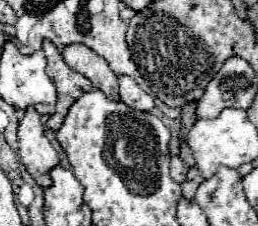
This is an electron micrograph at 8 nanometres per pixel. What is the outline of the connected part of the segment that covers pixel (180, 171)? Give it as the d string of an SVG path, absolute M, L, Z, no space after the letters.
M172 157L170 159L170 175L172 175L172 179L176 181L176 183L182 183L182 181L186 181L186 167L184 167L184 163L182 163L182 159L180 157Z

